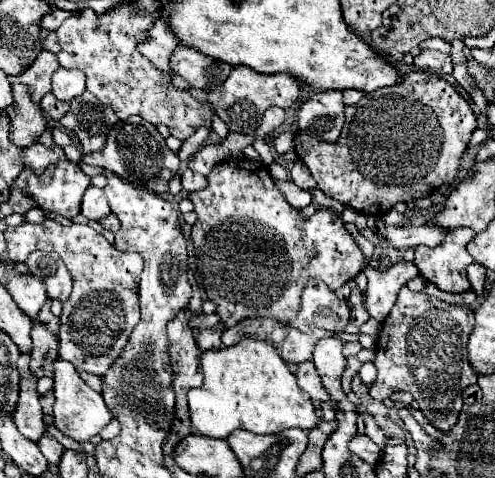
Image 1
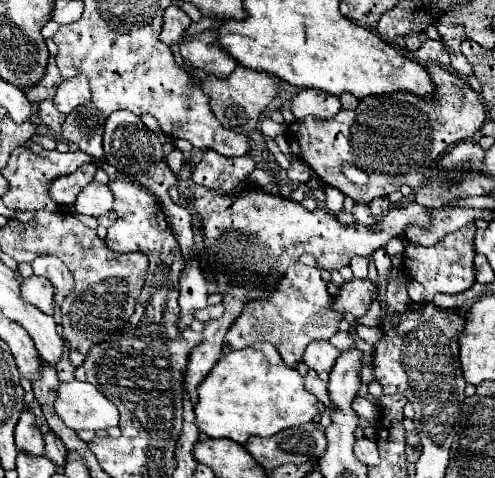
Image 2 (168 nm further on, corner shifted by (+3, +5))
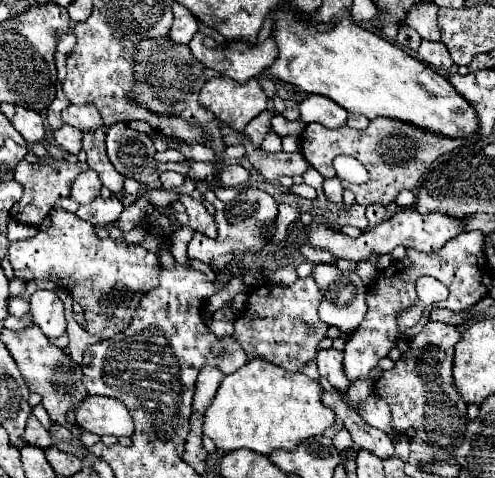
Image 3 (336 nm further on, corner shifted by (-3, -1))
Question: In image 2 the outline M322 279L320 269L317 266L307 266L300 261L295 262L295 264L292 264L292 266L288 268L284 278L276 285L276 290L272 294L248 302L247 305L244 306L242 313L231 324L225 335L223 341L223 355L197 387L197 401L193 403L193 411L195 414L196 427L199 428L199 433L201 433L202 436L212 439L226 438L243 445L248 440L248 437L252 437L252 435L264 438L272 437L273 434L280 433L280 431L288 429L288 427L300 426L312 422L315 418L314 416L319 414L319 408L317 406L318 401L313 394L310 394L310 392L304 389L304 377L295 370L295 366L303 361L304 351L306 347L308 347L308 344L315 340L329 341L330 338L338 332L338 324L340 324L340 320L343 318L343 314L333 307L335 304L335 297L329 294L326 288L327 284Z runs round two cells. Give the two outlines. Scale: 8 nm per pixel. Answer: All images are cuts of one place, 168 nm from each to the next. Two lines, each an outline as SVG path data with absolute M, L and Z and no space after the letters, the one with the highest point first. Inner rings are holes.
M300 261L292 264L272 294L244 306L225 335L223 354L266 341L275 346L287 366L295 368L303 361L308 344L315 340L329 341L338 332L338 324L343 318L343 314L333 307L335 297L329 294L322 279L317 266L307 266Z
M254 342L252 346L223 354L210 373L197 387L197 401L193 403L195 424L202 436L212 439L230 439L243 445L248 437L272 437L291 426L312 422L319 414L318 401L304 389L304 377L295 368L287 366L273 344Z

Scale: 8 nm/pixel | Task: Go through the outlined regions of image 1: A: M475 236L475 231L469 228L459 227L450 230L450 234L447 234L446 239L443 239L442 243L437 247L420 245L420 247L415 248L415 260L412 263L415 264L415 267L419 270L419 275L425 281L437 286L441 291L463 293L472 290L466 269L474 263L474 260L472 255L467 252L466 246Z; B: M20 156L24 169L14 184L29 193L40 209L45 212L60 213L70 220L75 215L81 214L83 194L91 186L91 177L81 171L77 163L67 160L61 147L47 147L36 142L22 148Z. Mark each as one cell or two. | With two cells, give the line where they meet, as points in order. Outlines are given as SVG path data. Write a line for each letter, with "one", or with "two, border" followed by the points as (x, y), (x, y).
A: one
B: two, border (66, 160), (49, 165), (39, 175), (30, 168), (24, 168)

